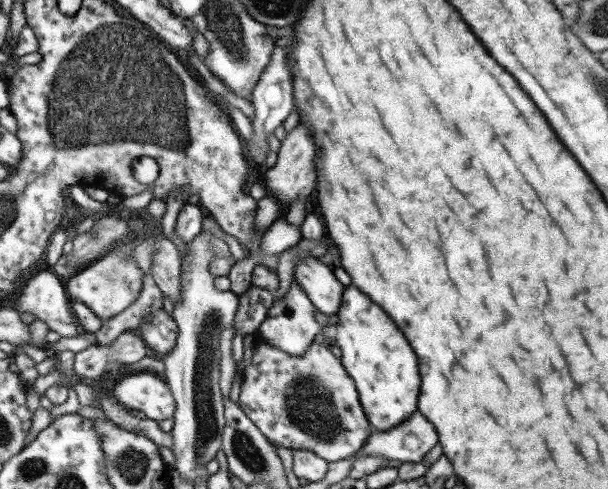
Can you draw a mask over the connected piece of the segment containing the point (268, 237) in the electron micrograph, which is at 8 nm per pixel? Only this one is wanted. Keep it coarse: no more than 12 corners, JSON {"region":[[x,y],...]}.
{"region":[[283,217],[260,238],[260,251],[275,255],[301,239],[300,228]]}

